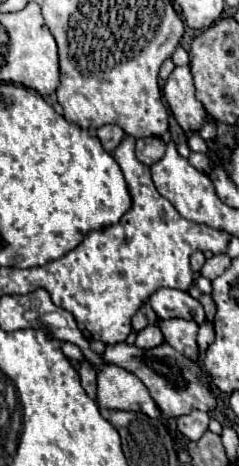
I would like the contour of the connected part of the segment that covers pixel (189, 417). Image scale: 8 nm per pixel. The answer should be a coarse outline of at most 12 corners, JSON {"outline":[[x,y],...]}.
{"outline":[[206,411],[180,415],[178,431],[190,441],[198,441],[208,429]]}

